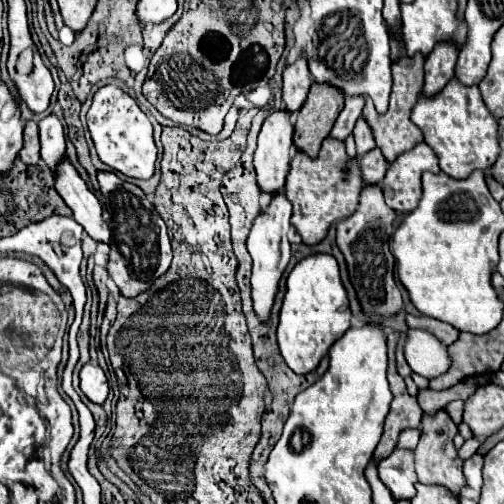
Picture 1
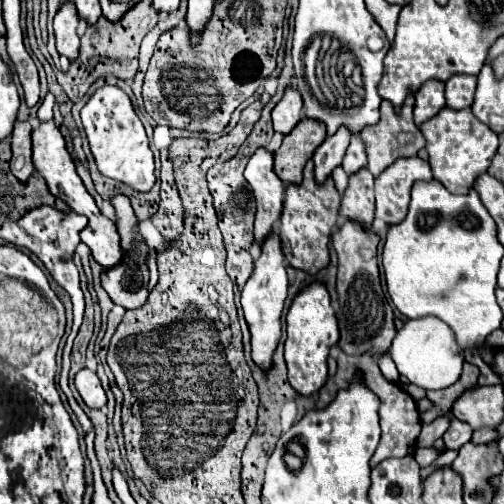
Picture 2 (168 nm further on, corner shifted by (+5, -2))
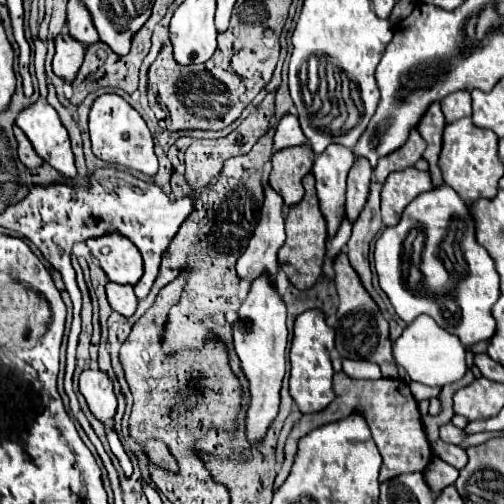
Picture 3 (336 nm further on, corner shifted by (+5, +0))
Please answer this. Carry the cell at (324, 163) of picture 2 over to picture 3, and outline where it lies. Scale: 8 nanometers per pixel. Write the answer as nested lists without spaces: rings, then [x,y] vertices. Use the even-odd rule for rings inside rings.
[[[330,144],[322,154],[316,156],[312,174],[316,176],[316,192],[320,208],[326,214],[328,234],[334,236],[342,218],[346,202],[346,176],[352,166],[352,150],[340,144]]]

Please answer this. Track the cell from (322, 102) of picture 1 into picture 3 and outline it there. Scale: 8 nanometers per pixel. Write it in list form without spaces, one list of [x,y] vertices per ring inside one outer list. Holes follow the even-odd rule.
[[[310,144],[282,148],[272,156],[270,186],[284,198],[286,206],[296,204],[304,196],[302,178],[310,172],[314,152]]]

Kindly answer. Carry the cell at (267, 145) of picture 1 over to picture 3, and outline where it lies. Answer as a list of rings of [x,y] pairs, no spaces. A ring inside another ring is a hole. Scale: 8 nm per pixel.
[[[264,184],[264,206],[260,222],[236,262],[240,278],[254,280],[262,272],[268,272],[270,278],[276,278],[276,252],[284,244],[284,202],[282,196],[270,186]]]

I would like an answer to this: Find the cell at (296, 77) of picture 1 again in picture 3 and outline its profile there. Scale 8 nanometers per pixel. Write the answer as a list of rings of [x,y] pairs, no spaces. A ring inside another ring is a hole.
[[[292,112],[284,114],[278,128],[276,128],[276,136],[274,136],[276,150],[298,146],[298,144],[304,144],[304,142],[306,142],[306,136],[304,136],[304,132],[300,128],[298,116],[292,114]]]

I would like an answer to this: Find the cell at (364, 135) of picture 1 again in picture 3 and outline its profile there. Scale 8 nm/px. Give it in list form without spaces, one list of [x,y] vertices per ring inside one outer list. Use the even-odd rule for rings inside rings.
[[[356,156],[354,164],[348,172],[348,182],[346,182],[346,210],[348,210],[348,218],[352,222],[358,218],[358,212],[362,210],[362,206],[366,202],[370,178],[372,178],[370,162],[362,156]]]

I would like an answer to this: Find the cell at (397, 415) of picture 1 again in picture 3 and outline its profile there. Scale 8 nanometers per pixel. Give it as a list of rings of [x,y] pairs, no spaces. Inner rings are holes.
[[[338,372],[338,374],[334,374],[334,392],[336,392],[336,398],[328,404],[328,408],[324,408],[320,412],[304,414],[302,420],[294,426],[292,434],[286,440],[286,460],[284,460],[280,474],[276,476],[274,488],[278,488],[278,484],[282,484],[286,472],[290,472],[290,464],[292,464],[292,458],[294,458],[294,452],[296,452],[298,438],[302,438],[306,432],[310,432],[310,430],[314,430],[322,424],[346,418],[354,410],[360,410],[360,412],[366,414],[366,420],[368,420],[370,430],[372,430],[372,438],[374,438],[374,442],[376,442],[376,446],[382,454],[384,462],[382,462],[382,468],[380,468],[380,482],[390,480],[398,474],[402,474],[402,472],[414,472],[414,470],[422,472],[430,464],[432,446],[430,446],[426,432],[422,428],[418,404],[416,404],[414,396],[412,396],[412,392],[410,392],[410,388],[404,380],[394,380],[394,378],[354,380],[354,378],[348,378],[344,372]]]

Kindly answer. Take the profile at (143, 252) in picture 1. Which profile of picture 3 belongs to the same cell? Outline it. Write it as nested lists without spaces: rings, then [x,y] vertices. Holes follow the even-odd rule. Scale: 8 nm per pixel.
[[[108,282],[106,294],[108,294],[108,302],[110,302],[112,310],[120,312],[122,316],[132,316],[136,312],[136,294],[134,294],[132,284],[118,286],[114,282]]]

